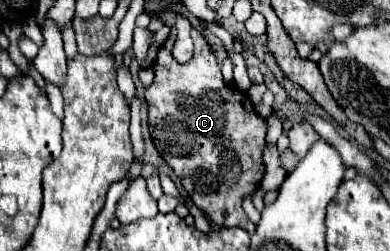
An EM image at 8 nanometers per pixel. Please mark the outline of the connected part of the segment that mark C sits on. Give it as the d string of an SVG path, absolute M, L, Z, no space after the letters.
M171 29L167 41L159 47L157 59L153 61L153 73L155 79L151 87L145 91L145 101L149 105L149 131L151 139L159 151L159 155L167 161L167 165L175 171L175 175L181 179L185 191L189 193L189 199L219 227L243 227L249 233L255 231L255 225L245 215L241 203L247 195L251 195L265 173L263 165L263 147L265 147L265 135L267 135L267 121L261 119L249 95L241 89L229 87L223 81L221 69L205 41L205 37L193 29L193 57L185 65L177 63L171 55L175 43L175 29Z

